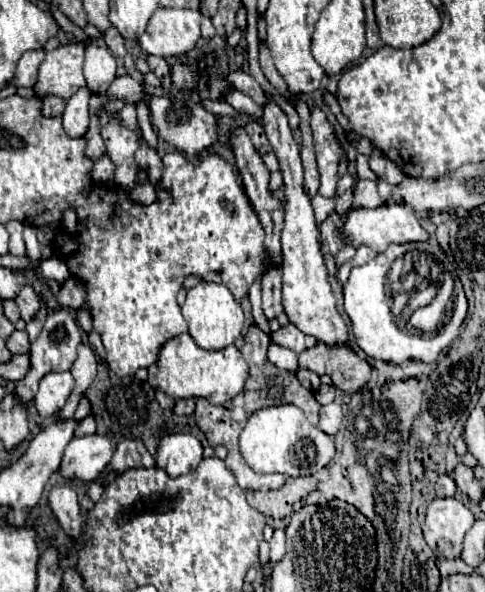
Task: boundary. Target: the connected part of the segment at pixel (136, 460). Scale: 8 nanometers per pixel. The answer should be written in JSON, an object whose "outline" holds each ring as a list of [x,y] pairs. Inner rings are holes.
{"outline":[[[121,440],[117,444],[117,450],[111,460],[111,468],[115,472],[125,472],[129,468],[139,468],[139,466],[155,466],[155,460],[151,454],[145,450],[145,446],[139,440]]]}

